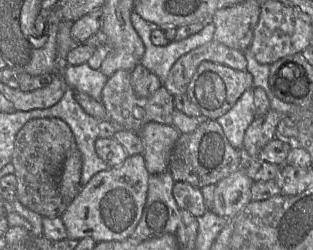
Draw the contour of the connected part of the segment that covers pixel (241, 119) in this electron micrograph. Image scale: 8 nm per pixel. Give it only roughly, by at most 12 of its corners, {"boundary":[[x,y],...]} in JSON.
{"boundary":[[247,89],[217,118],[242,165],[252,159],[243,148],[245,132],[255,118],[254,93]]}

